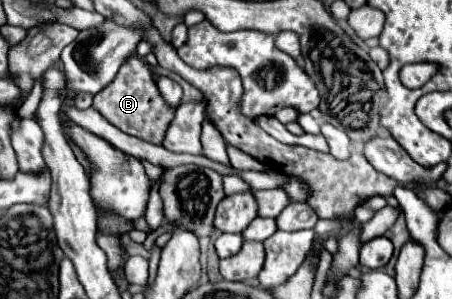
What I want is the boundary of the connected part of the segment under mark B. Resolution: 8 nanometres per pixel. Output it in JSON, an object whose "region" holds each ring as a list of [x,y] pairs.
{"region":[[[136,57],[122,65],[118,77],[106,89],[102,89],[102,93],[94,95],[92,107],[100,111],[100,115],[106,117],[120,131],[154,145],[162,145],[166,129],[174,117],[174,109],[170,109],[170,105],[166,105],[166,101],[162,99],[148,65]]]}

